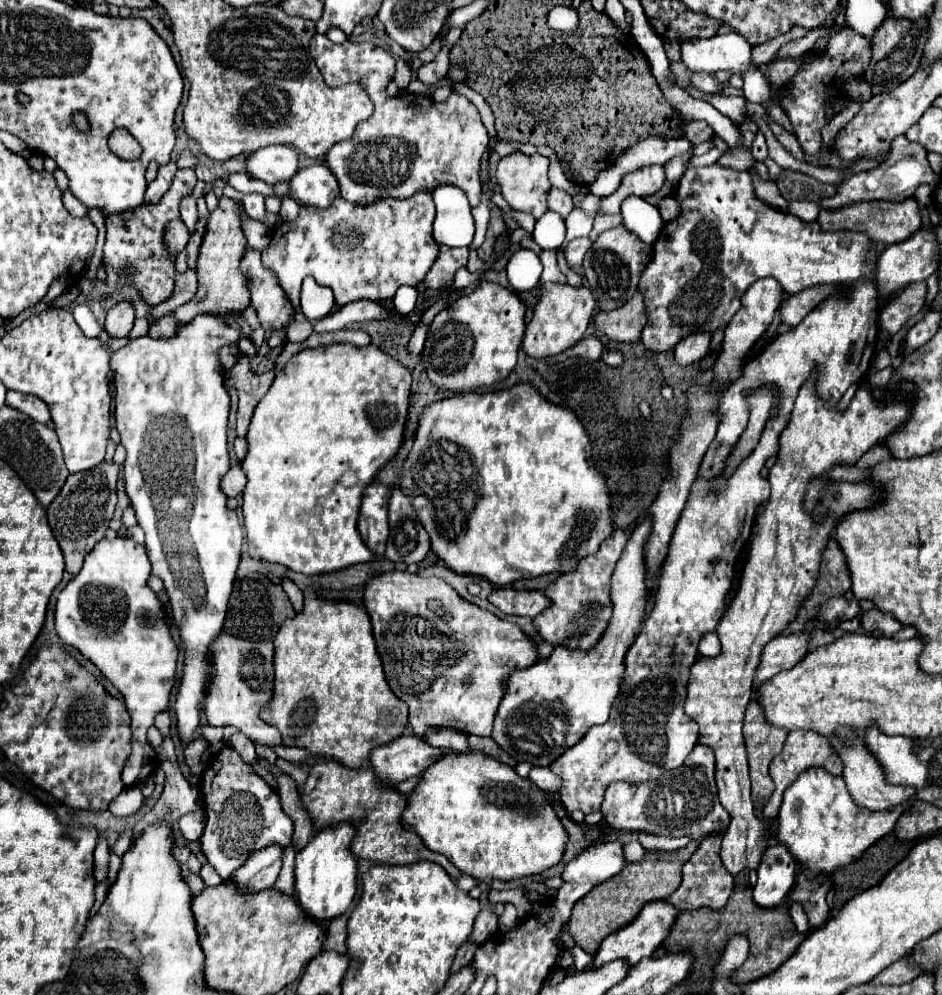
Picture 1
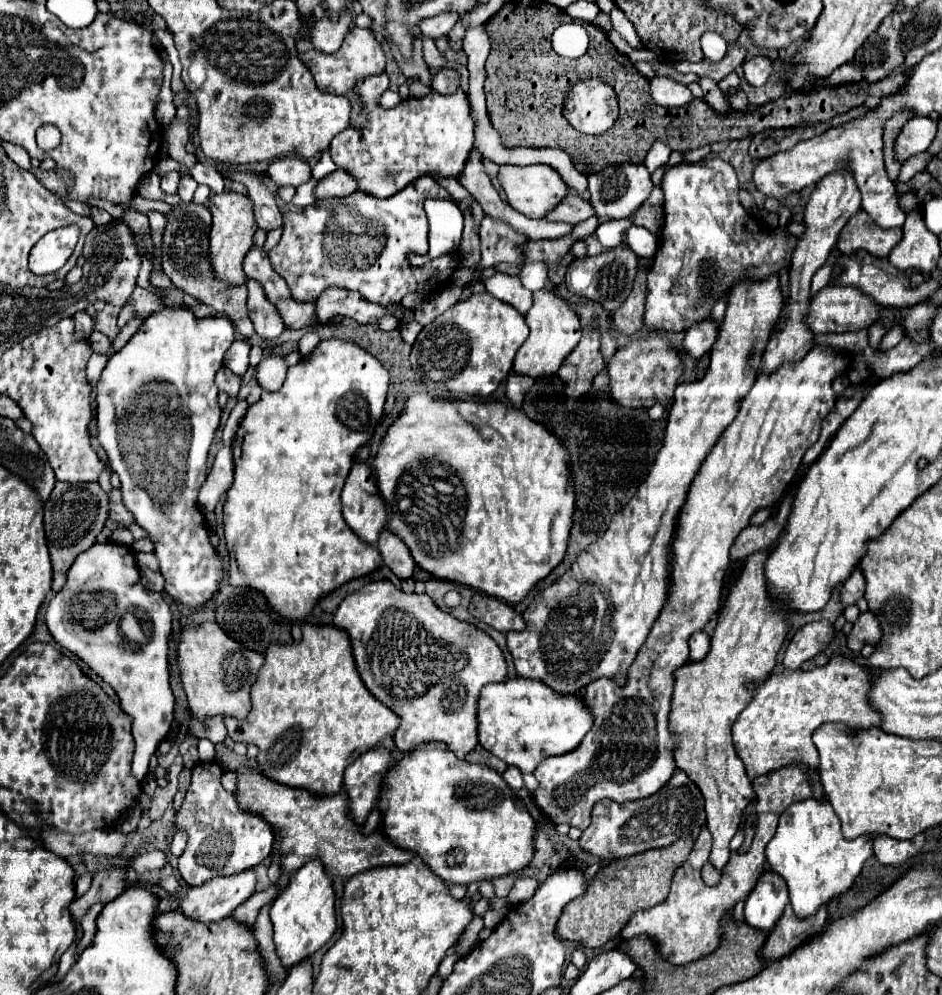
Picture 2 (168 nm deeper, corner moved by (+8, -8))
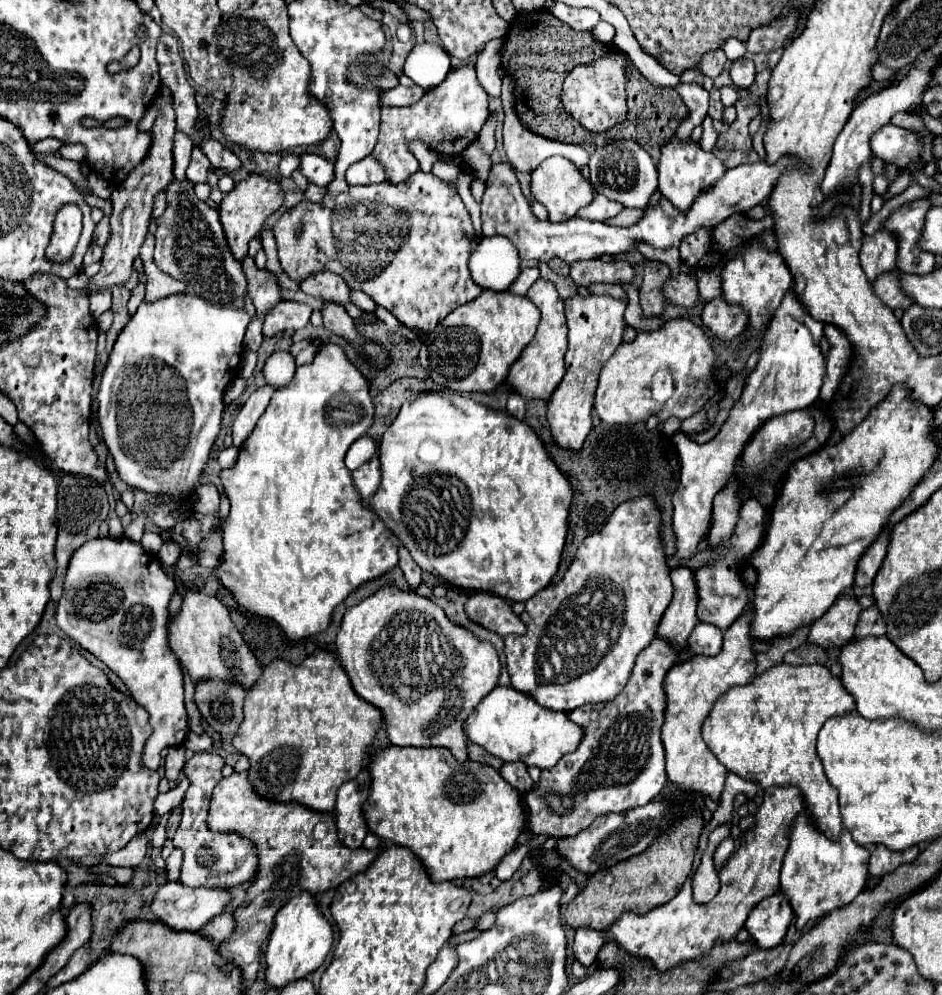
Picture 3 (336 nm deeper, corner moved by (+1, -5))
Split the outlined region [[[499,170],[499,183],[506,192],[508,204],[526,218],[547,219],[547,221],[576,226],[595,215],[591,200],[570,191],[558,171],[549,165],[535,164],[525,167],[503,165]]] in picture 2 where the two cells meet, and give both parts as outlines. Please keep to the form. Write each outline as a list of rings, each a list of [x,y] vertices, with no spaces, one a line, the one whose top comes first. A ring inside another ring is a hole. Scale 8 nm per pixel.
[[[535,164],[525,167],[503,165],[500,166],[499,170],[499,183],[506,192],[508,204],[525,215],[526,218],[545,219],[549,211],[555,209],[569,195],[568,185],[558,174],[558,171],[549,165]]]
[[[570,191],[565,200],[561,201],[555,209],[545,216],[547,221],[561,222],[561,224],[576,224],[586,221],[588,217],[595,215],[594,207],[590,199],[580,197],[577,192]]]

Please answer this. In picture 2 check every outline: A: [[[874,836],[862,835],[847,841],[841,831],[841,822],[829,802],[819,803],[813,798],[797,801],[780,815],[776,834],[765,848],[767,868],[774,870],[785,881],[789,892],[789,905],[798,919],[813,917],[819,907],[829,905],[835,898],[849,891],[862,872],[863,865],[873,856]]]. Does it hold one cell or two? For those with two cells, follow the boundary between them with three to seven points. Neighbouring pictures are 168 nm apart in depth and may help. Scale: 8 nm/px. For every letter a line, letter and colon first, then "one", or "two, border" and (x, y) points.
A: one

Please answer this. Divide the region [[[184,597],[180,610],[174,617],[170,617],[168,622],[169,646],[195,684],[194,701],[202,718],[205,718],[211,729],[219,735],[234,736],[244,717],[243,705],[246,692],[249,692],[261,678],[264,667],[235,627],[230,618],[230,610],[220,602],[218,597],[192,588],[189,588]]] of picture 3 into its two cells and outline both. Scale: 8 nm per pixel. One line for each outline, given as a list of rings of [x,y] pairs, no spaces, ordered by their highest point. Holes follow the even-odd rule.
[[[189,588],[184,597],[180,610],[174,617],[170,617],[168,622],[169,646],[179,659],[180,665],[187,670],[187,674],[195,685],[201,681],[220,680],[223,683],[235,684],[243,688],[245,692],[249,692],[263,675],[264,667],[235,627],[230,618],[230,610],[220,602],[218,597],[201,593],[192,588]]]
[[[220,680],[197,682],[195,690],[195,704],[211,729],[219,735],[234,736],[244,717],[245,690]]]

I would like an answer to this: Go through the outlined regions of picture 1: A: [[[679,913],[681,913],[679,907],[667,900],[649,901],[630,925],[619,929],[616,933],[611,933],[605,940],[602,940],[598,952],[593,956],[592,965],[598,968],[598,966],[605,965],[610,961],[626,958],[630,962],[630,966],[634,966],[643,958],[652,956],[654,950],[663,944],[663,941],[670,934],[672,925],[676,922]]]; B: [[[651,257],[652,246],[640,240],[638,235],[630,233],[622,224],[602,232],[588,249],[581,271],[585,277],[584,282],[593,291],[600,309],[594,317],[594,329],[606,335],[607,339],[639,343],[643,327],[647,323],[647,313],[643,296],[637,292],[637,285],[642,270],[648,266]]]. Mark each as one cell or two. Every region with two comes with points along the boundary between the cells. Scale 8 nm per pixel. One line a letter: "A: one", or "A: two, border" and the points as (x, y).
A: one
B: two, border (637, 292), (622, 306), (607, 311), (600, 311)

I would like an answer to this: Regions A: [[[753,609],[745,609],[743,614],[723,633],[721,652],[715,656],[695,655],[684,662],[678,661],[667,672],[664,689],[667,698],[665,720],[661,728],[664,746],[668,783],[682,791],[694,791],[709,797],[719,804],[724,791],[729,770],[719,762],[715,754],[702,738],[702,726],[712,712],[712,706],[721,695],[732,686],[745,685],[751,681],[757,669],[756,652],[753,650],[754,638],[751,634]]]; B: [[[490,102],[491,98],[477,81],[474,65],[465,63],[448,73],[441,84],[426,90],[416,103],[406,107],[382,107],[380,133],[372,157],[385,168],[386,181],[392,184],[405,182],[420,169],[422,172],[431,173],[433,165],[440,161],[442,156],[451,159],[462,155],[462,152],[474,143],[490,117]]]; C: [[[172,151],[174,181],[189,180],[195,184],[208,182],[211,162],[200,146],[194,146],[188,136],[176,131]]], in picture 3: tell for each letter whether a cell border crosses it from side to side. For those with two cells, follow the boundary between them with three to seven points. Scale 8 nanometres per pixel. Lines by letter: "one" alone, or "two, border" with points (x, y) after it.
A: one
B: two, border (441, 156), (420, 140), (414, 140), (408, 147), (419, 163), (420, 168)
C: two, border (194, 146), (191, 149), (185, 171), (187, 179)

